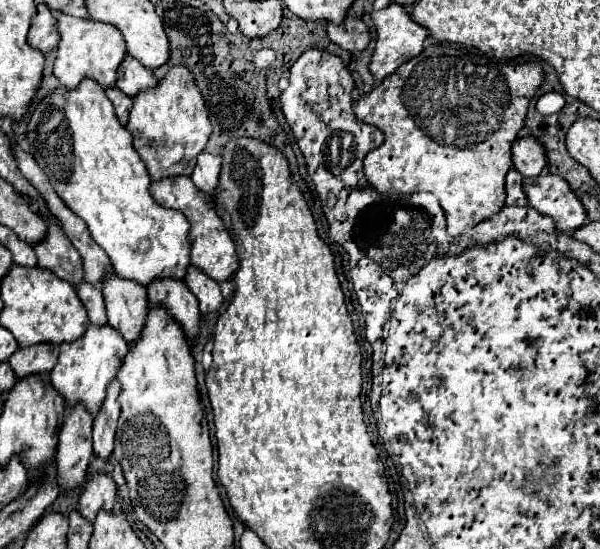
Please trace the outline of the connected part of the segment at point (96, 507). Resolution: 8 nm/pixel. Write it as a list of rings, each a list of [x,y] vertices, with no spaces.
[[[105,470],[95,472],[83,484],[83,490],[81,490],[81,496],[79,496],[81,516],[85,516],[87,520],[93,522],[101,508],[111,510],[113,502],[115,502],[115,492],[117,492],[117,486],[115,486],[113,478]]]

